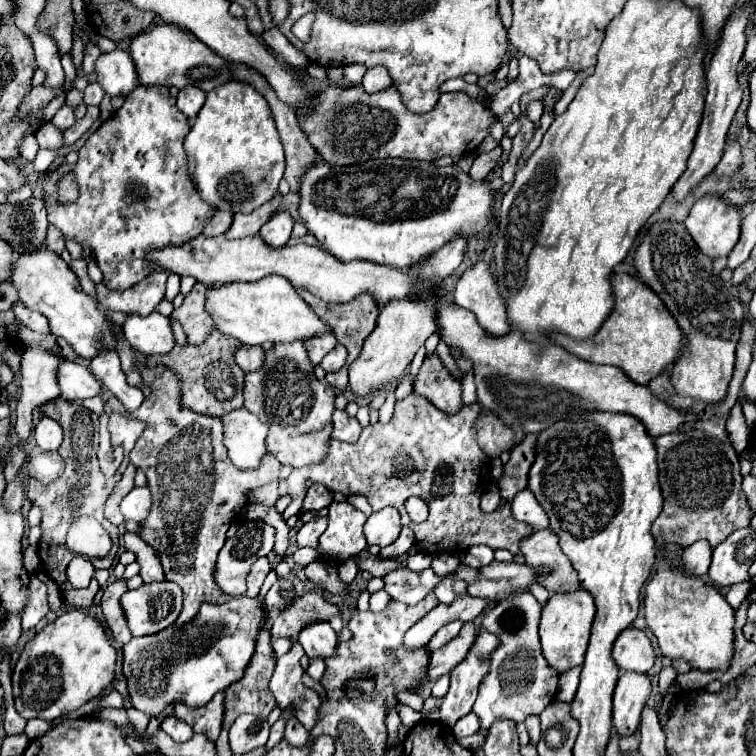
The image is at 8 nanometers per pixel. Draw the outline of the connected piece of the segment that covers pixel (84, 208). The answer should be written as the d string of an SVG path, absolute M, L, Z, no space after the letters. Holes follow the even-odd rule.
M136 86L136 88L126 96L124 106L122 106L120 110L116 110L112 118L108 118L106 122L102 122L102 126L100 126L100 128L86 140L86 144L80 148L80 164L74 164L74 166L64 164L64 166L60 166L60 168L57 168L55 171L45 174L42 187L45 207L48 208L48 222L54 224L56 228L60 228L66 240L76 240L76 242L80 242L80 244L82 244L82 242L88 242L88 244L94 248L94 252L96 252L96 264L98 264L98 268L100 268L102 274L104 274L104 280L102 280L102 282L104 282L108 288L112 288L112 290L126 290L126 288L130 288L132 284L140 282L140 278L148 276L150 264L148 264L148 260L146 260L146 252L156 250L156 248L164 248L164 246L170 246L170 244L172 244L172 246L182 246L182 244L194 240L198 234L202 234L202 230L204 230L204 226L208 224L208 220L216 214L216 208L212 208L208 202L204 202L204 200L200 198L200 194L198 194L198 190L196 190L196 186L194 186L194 182L192 182L192 178L190 178L190 174L188 174L188 158L186 158L186 152L184 152L184 146L182 146L188 132L190 132L188 118L178 110L176 98L170 96L170 92L168 92L166 86L152 86L152 88ZM71 170L74 172L74 176L76 176L80 194L78 194L78 200L76 200L76 202L72 202L72 204L62 204L62 202L58 201L57 183L61 176L64 176Z

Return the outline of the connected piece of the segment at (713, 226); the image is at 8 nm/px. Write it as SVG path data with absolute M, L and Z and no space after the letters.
M718 196L698 200L686 222L686 230L702 254L714 258L728 256L740 236L740 214L736 206L728 206Z

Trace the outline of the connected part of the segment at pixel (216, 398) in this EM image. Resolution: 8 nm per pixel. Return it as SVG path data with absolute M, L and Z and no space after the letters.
M214 330L206 336L204 344L200 346L176 344L164 356L146 356L146 364L166 364L166 368L182 376L182 404L186 408L192 408L194 412L200 412L200 414L222 418L224 412L242 408L242 402L244 402L242 398L244 372L232 360L232 352L236 350L236 344L240 344L236 338L224 336L222 332Z

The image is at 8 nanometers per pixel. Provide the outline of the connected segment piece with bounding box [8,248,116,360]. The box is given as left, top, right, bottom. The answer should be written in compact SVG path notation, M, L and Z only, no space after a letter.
M44 248L20 254L18 260L10 266L8 282L16 286L18 296L26 308L44 314L48 318L50 332L64 338L78 356L90 360L96 356L98 348L116 348L116 338L106 316L96 308L96 302L82 292L76 274L56 252Z

